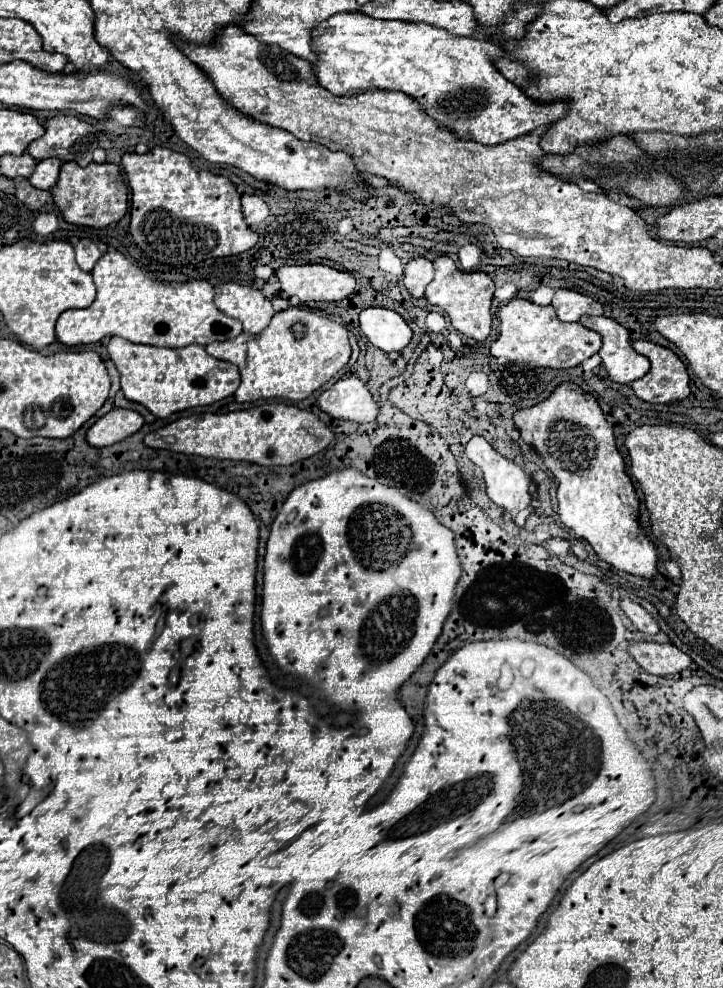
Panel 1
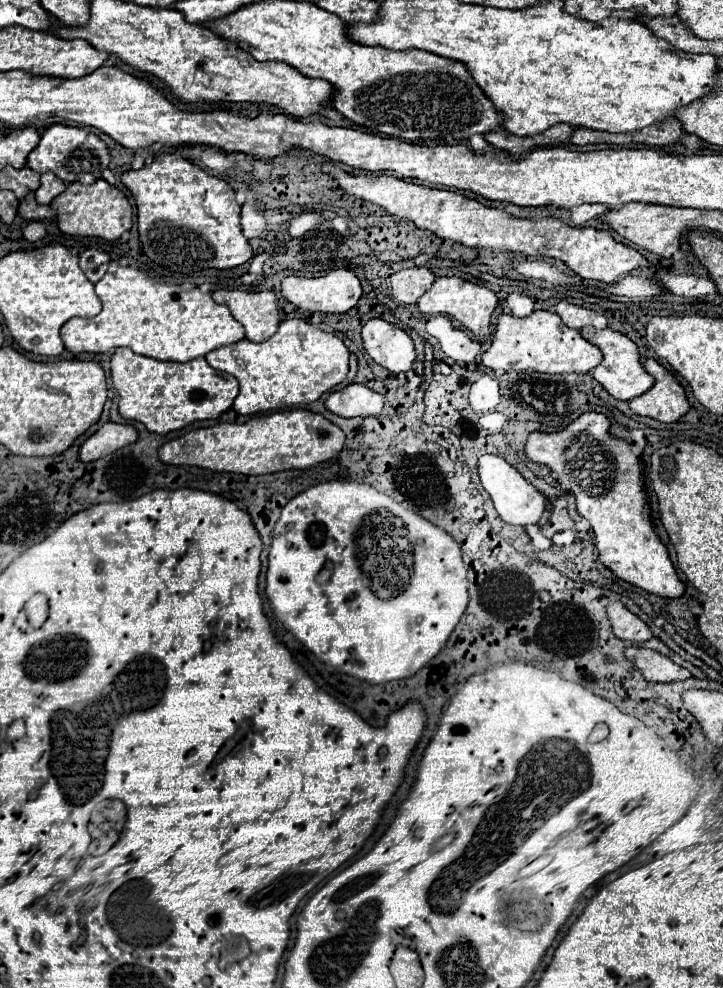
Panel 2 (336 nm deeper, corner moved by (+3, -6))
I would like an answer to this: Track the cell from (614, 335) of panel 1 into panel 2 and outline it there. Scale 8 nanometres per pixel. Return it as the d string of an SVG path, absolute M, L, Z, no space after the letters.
M586 326L582 330L582 336L592 342L594 346L598 346L604 354L602 362L594 368L594 378L602 384L602 388L612 394L616 400L624 400L624 402L630 402L632 398L636 396L642 396L644 392L648 392L654 384L652 376L644 370L642 362L640 362L640 352L638 352L638 346L624 334L620 332L614 332L610 328L604 328L604 330L596 330L592 326Z

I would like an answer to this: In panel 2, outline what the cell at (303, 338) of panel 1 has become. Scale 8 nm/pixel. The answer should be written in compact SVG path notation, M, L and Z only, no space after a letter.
M292 318L284 320L278 332L266 342L256 344L244 338L208 352L206 360L214 370L228 372L240 382L240 394L232 408L238 414L258 414L316 402L324 392L332 390L346 378L348 356L350 352L338 336Z

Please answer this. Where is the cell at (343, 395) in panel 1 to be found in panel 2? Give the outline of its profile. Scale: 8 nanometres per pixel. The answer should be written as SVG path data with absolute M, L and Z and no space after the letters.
M348 384L346 388L332 392L326 398L326 408L332 414L354 418L354 416L378 416L384 406L384 398L366 388L364 384Z

